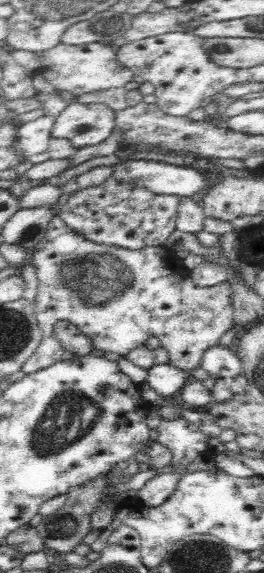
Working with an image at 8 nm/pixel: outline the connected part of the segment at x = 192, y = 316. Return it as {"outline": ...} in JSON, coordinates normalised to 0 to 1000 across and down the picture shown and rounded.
{"outline":[[[205,373],[205,377],[189,382],[174,412],[144,422],[144,429],[136,429],[133,436],[114,442],[110,449],[125,454],[121,462],[129,462],[136,469],[144,485],[144,511],[129,525],[129,534],[140,565],[148,567],[163,586],[140,614],[129,614],[129,620],[114,621],[114,627],[76,646],[76,649],[91,649],[91,654],[125,653],[129,649],[144,649],[144,646],[163,646],[197,635],[212,635],[212,632],[235,630],[235,620],[246,613],[201,583],[201,571],[220,565],[220,562],[261,562],[280,565],[295,574],[303,574],[311,585],[326,586],[330,592],[352,599],[364,611],[394,616],[439,616],[462,620],[462,623],[477,623],[500,611],[508,611],[508,607],[549,602],[568,588],[591,588],[606,595],[606,606],[629,606],[629,611],[644,616],[640,635],[705,651],[758,642],[773,614],[784,614],[788,607],[826,604],[841,586],[883,572],[886,545],[879,497],[871,497],[864,490],[848,490],[833,496],[795,497],[795,503],[750,501],[750,497],[739,497],[735,490],[720,485],[720,471],[693,462],[693,454],[678,452],[652,436],[633,435],[621,428],[583,428],[523,436],[492,436],[485,433],[455,433],[447,429],[364,426],[326,419],[307,408],[280,405],[280,401],[250,394],[250,389],[223,379],[223,375]]]}

